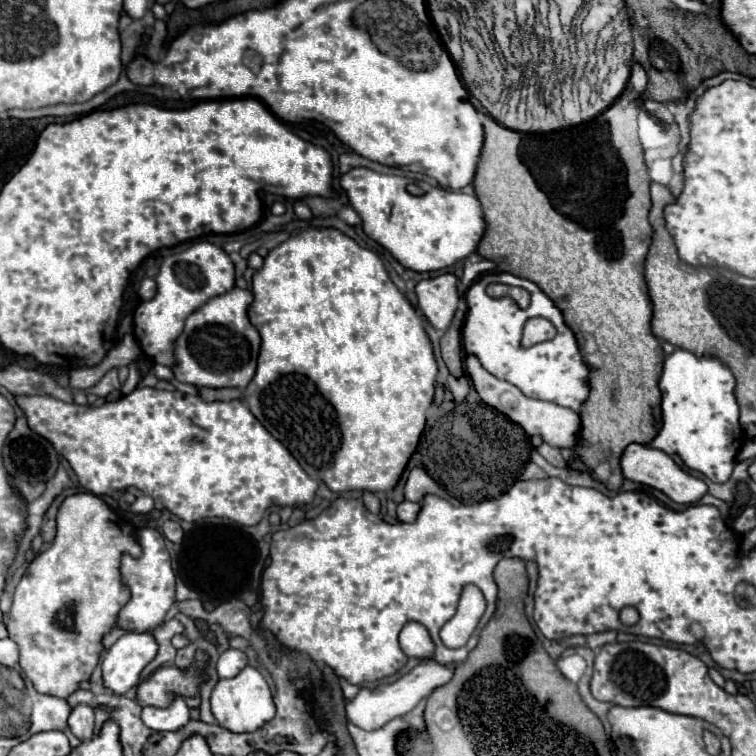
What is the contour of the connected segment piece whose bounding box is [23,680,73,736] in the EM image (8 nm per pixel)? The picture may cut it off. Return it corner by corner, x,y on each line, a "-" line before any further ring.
27,680
25,684
27,684
27,696
31,698
31,726
23,736
33,736
37,732
47,730
67,730
67,718
73,710
67,704
67,700
39,694
31,688
31,682

